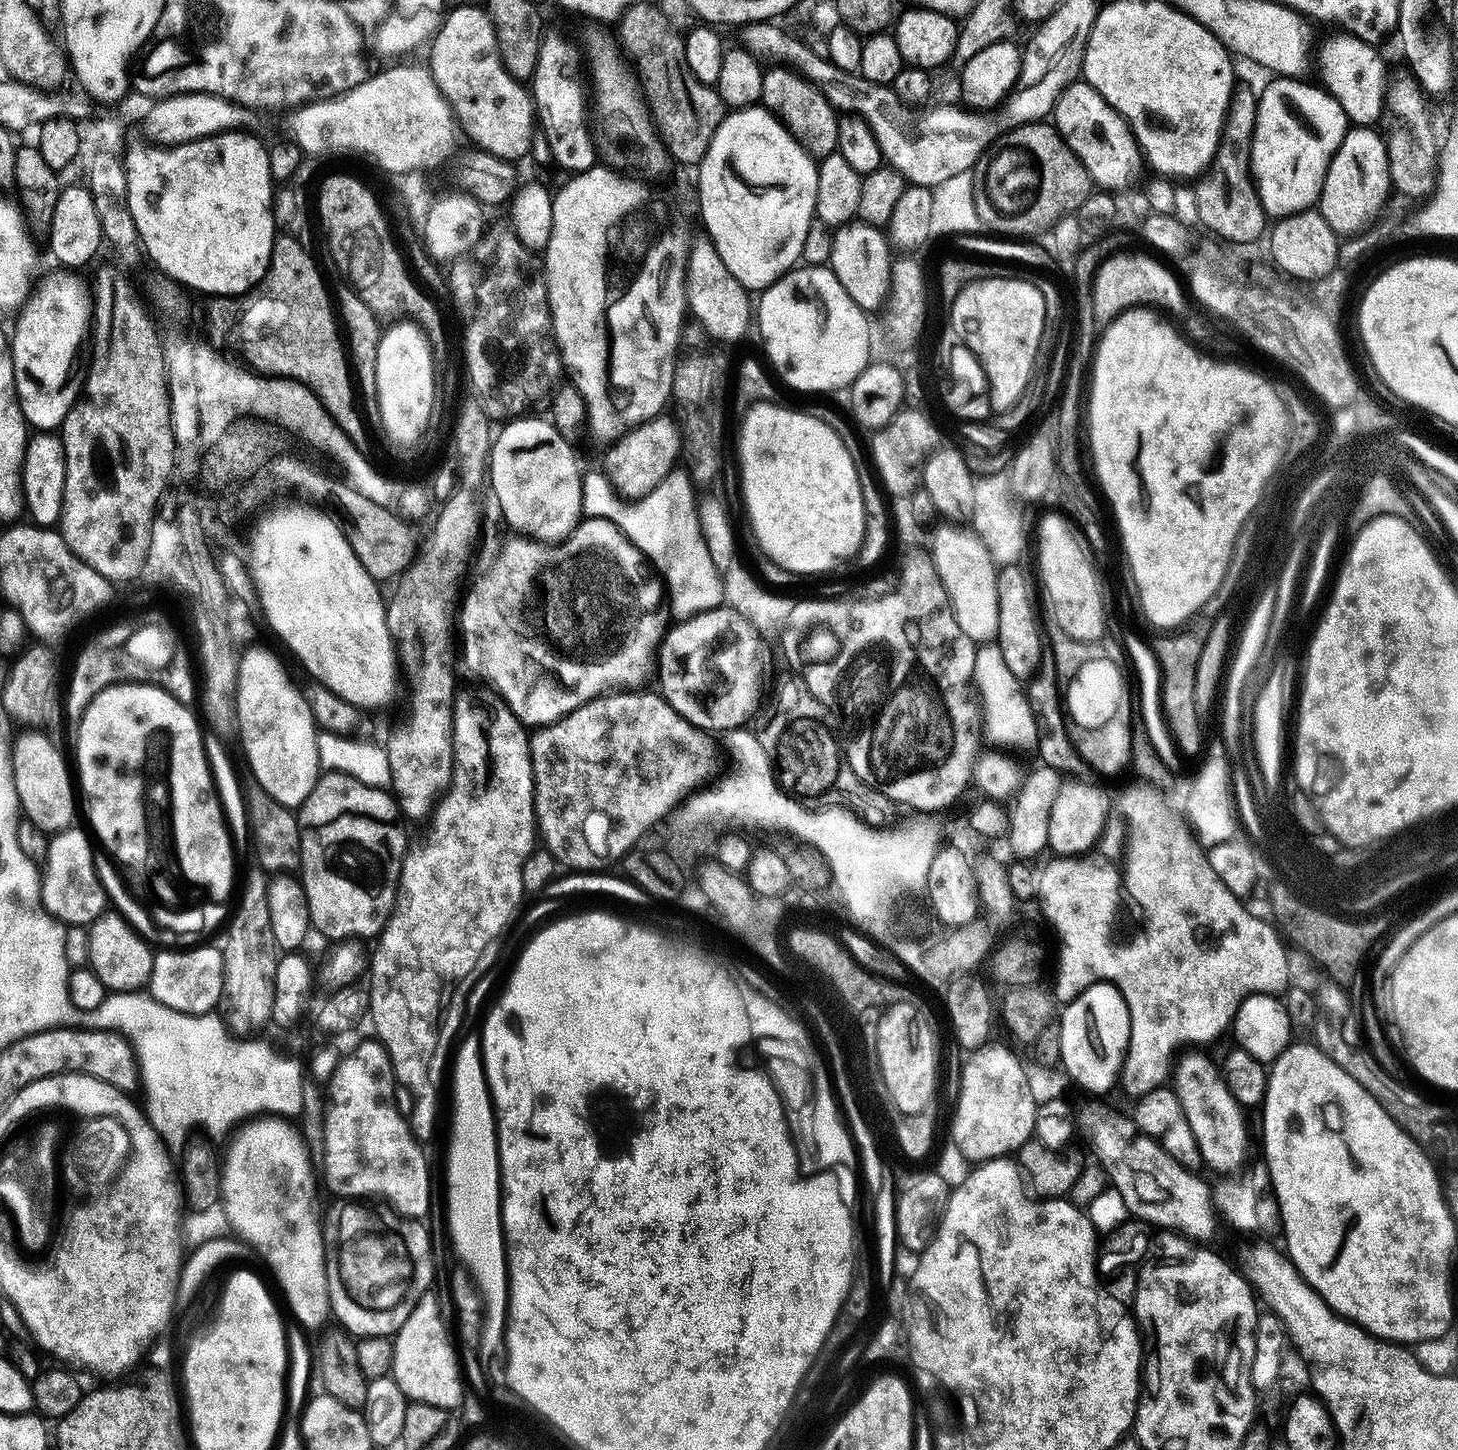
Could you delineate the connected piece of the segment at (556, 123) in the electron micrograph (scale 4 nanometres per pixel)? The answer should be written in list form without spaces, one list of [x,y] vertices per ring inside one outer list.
[[[549,31],[540,42],[540,53],[538,54],[538,66],[534,70],[530,81],[530,95],[534,105],[534,116],[538,121],[538,128],[545,132],[550,146],[550,154],[554,164],[565,168],[565,173],[575,174],[585,172],[597,167],[598,153],[595,144],[592,142],[590,131],[590,112],[586,107],[586,90],[580,86],[580,80],[576,75],[582,72],[582,62],[578,57],[578,50],[566,40],[563,40],[558,33]]]

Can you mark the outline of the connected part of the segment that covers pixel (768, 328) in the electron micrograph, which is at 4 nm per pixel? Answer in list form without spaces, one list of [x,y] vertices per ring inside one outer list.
[[[797,266],[784,276],[779,278],[766,289],[759,293],[760,304],[754,308],[754,324],[760,327],[760,336],[764,339],[764,352],[768,355],[767,363],[776,367],[776,372],[789,384],[792,388],[797,388],[800,392],[832,392],[835,388],[847,389],[858,378],[858,374],[862,374],[862,370],[868,367],[870,357],[868,351],[872,348],[872,340],[868,337],[868,320],[869,313],[863,312],[854,302],[854,298],[850,298],[850,294],[846,294],[846,290],[842,290],[842,282],[838,282],[838,278],[828,266]]]

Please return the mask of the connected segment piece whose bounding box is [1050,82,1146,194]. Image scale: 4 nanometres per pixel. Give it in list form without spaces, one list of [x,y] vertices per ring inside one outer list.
[[[1077,82],[1070,85],[1056,100],[1050,117],[1051,123],[1060,131],[1060,137],[1074,150],[1074,154],[1086,166],[1093,185],[1097,189],[1107,190],[1115,194],[1131,189],[1132,184],[1146,168],[1144,153],[1140,151],[1140,143],[1136,135],[1128,128],[1128,123],[1120,117],[1094,90],[1094,86]]]

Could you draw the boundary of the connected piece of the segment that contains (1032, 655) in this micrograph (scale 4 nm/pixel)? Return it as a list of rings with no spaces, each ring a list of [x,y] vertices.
[[[1019,563],[1006,565],[1001,567],[996,574],[998,582],[998,634],[995,643],[999,644],[1002,650],[1002,659],[1006,661],[1008,669],[1020,681],[1027,682],[1038,670],[1046,640],[1042,635],[1037,597],[1034,592],[1032,596],[1032,584],[1020,567]]]

